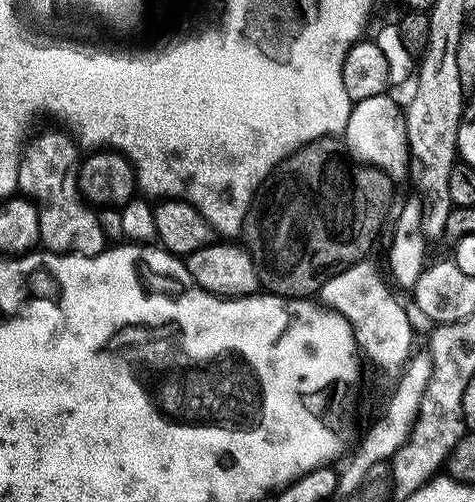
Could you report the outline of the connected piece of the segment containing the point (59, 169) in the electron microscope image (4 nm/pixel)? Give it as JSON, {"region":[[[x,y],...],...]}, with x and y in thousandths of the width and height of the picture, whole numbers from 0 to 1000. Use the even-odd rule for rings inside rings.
{"region":[[[86,261],[61,287],[51,287],[48,299],[42,303],[36,319],[36,369],[46,390],[59,392],[78,406],[78,422],[82,424],[82,464],[86,466],[84,490],[97,500],[116,500],[122,504],[143,504],[149,508],[206,508],[211,500],[223,498],[225,478],[217,456],[208,448],[208,432],[204,420],[183,402],[179,390],[171,382],[171,375],[162,365],[162,347],[171,341],[173,303],[166,299],[166,287],[152,267],[135,269],[128,261]]]}

